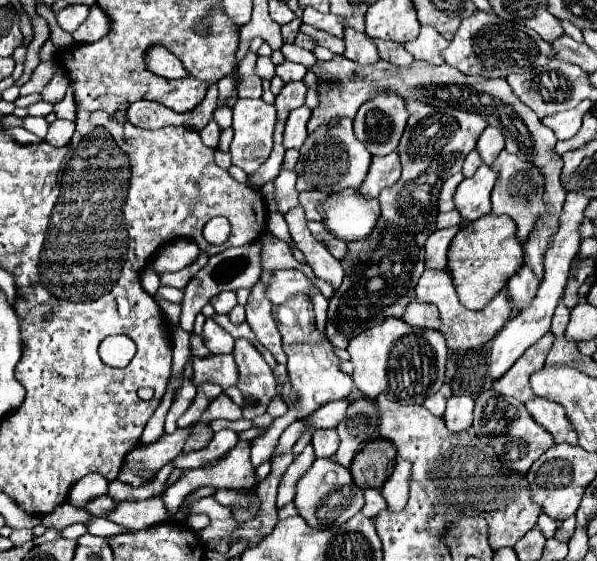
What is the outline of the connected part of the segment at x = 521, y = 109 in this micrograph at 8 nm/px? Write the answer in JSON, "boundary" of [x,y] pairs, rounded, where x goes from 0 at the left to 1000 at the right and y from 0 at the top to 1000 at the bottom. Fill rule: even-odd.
{"boundary":[[[558,102],[551,109],[531,109],[531,116],[524,116],[521,123],[531,141],[534,141],[534,187],[524,194],[521,212],[514,230],[528,234],[534,223],[548,223],[554,212],[564,209],[585,209],[591,212],[598,194],[605,191],[605,184],[618,180],[618,173],[625,173],[628,166],[665,166],[672,169],[678,180],[715,180],[719,187],[732,187],[732,191],[752,191],[759,187],[759,194],[769,198],[792,198],[809,205],[819,223],[826,226],[839,226],[843,244],[846,244],[846,266],[866,280],[879,280],[886,287],[893,287],[893,294],[899,294],[899,301],[906,301],[906,312],[913,316],[913,362],[916,362],[916,380],[913,387],[906,387],[906,394],[899,394],[899,408],[893,408],[893,415],[883,422],[883,430],[876,430],[876,462],[879,472],[886,472],[899,494],[910,494],[910,451],[916,444],[920,422],[933,412],[936,405],[936,380],[943,373],[943,358],[946,358],[946,340],[936,326],[936,312],[943,301],[943,287],[940,280],[930,273],[930,241],[923,230],[916,230],[899,205],[876,187],[866,169],[856,162],[856,155],[849,152],[846,141],[812,141],[812,137],[786,137],[776,130],[762,130],[762,123],[755,123],[752,116],[735,116],[729,119],[725,112],[705,112],[705,109],[692,109],[685,119],[665,119],[655,116],[648,109],[635,109],[628,116],[618,119],[605,119],[578,102]]]}

